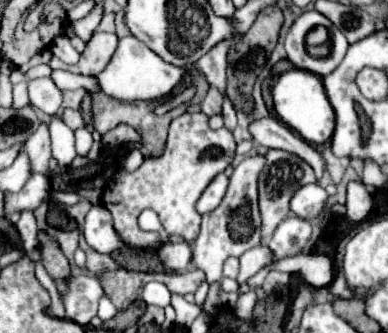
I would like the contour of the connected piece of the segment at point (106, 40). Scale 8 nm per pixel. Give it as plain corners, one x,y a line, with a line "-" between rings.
96,32
92,36
92,40
86,44
86,50
84,50
80,62
70,70
78,72
78,74
96,76
108,66
108,62
110,62
116,48
118,48
118,36
116,34

